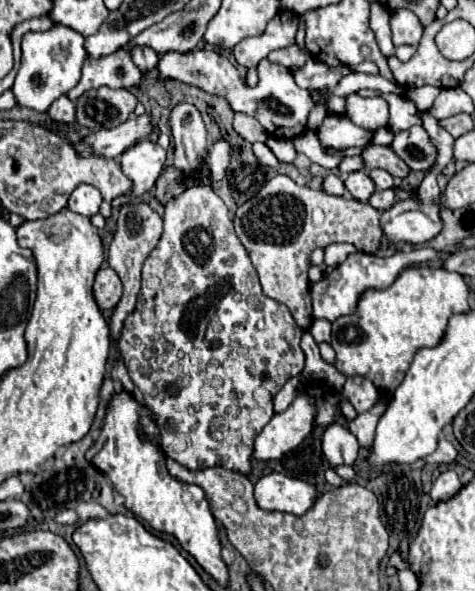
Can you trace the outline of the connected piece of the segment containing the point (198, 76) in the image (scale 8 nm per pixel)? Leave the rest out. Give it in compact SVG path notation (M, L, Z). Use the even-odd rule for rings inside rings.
M198 48L192 52L166 52L160 56L156 70L158 70L158 80L178 80L182 84L196 86L206 94L224 98L234 112L244 112L256 118L264 126L266 134L274 138L294 138L302 134L306 130L308 112L314 106L314 102L310 100L310 92L300 90L292 80L292 72L270 60L268 60L268 74L264 74L262 68L262 76L256 86L248 86L246 80L236 70L236 66L216 50Z

